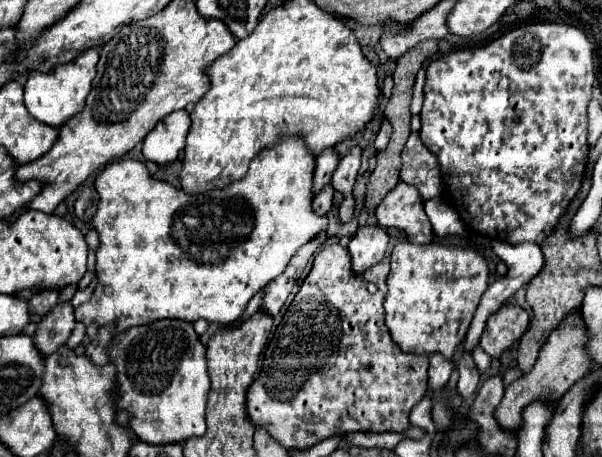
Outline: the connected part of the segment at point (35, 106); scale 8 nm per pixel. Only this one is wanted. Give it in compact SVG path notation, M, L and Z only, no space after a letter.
M88 49L88 53L82 53L80 57L74 57L64 65L56 65L48 73L32 71L24 85L24 105L28 113L42 123L62 127L68 119L72 119L76 113L84 109L86 97L92 89L92 79L96 75L96 63L98 63L98 49Z

